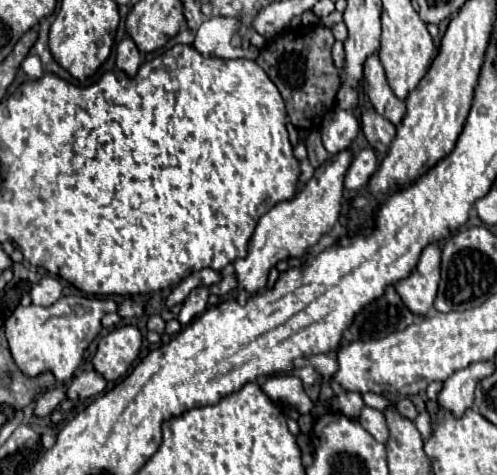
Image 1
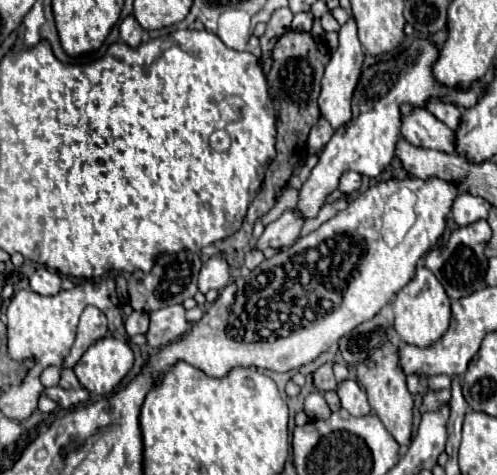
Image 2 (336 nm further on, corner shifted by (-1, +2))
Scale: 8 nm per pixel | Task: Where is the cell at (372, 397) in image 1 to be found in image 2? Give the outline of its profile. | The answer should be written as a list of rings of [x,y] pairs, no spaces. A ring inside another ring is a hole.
[[[323,364],[323,366],[319,366],[319,368],[313,372],[313,384],[315,384],[315,388],[321,390],[321,392],[335,390],[337,380],[335,380],[335,376],[333,376],[331,364]]]

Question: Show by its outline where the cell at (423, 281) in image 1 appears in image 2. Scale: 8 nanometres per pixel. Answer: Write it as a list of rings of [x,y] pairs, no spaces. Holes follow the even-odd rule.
[[[419,262],[417,270],[415,270],[415,278],[397,294],[397,298],[393,300],[393,314],[395,314],[395,332],[399,334],[399,338],[405,344],[415,344],[419,348],[427,348],[431,344],[435,344],[435,340],[439,340],[439,336],[443,336],[443,332],[447,332],[449,328],[449,320],[451,320],[451,308],[449,308],[449,298],[443,290],[443,286],[439,284],[439,280],[423,266],[423,262]],[[429,284],[429,290],[423,292],[421,288]]]

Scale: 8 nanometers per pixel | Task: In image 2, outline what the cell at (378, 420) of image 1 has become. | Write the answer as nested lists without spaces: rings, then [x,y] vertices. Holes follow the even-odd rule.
[[[347,378],[343,382],[337,384],[337,396],[341,400],[341,406],[353,414],[353,416],[365,416],[369,414],[369,402],[367,402],[367,394],[363,388],[359,388],[359,384],[353,378]]]

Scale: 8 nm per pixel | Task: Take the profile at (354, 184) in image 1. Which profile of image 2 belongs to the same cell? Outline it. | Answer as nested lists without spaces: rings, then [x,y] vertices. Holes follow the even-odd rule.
[[[345,172],[339,180],[339,190],[343,194],[353,194],[359,190],[359,186],[361,186],[361,176],[357,172]]]

